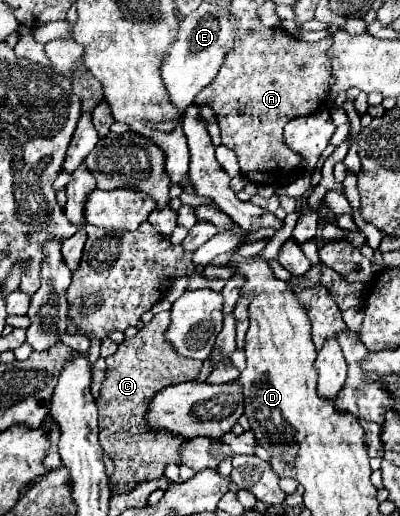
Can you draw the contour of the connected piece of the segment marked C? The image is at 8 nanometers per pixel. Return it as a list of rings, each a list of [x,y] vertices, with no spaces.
[[[159,312],[153,316],[149,324],[145,324],[137,336],[125,338],[119,344],[119,350],[111,356],[107,356],[107,372],[105,380],[97,398],[99,408],[99,442],[103,450],[113,458],[115,470],[109,476],[109,486],[115,494],[133,490],[143,480],[161,478],[165,464],[175,462],[177,458],[177,442],[181,442],[181,436],[165,434],[157,430],[145,430],[145,402],[157,394],[157,390],[163,390],[169,384],[179,384],[187,380],[195,380],[203,362],[183,358],[179,356],[163,338],[163,332],[167,330],[171,322],[169,312]]]

